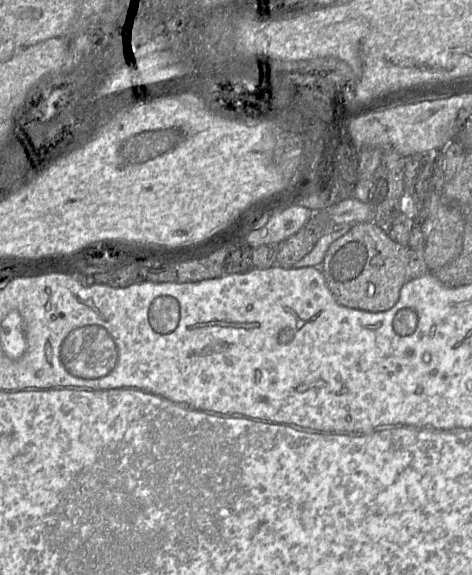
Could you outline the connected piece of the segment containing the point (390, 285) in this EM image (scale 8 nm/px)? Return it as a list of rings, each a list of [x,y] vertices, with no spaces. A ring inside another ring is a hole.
[[[360,222],[328,248],[323,262],[316,266],[324,276],[326,286],[344,307],[368,312],[383,312],[398,301],[400,290],[407,282],[409,247],[393,241],[374,222]]]

